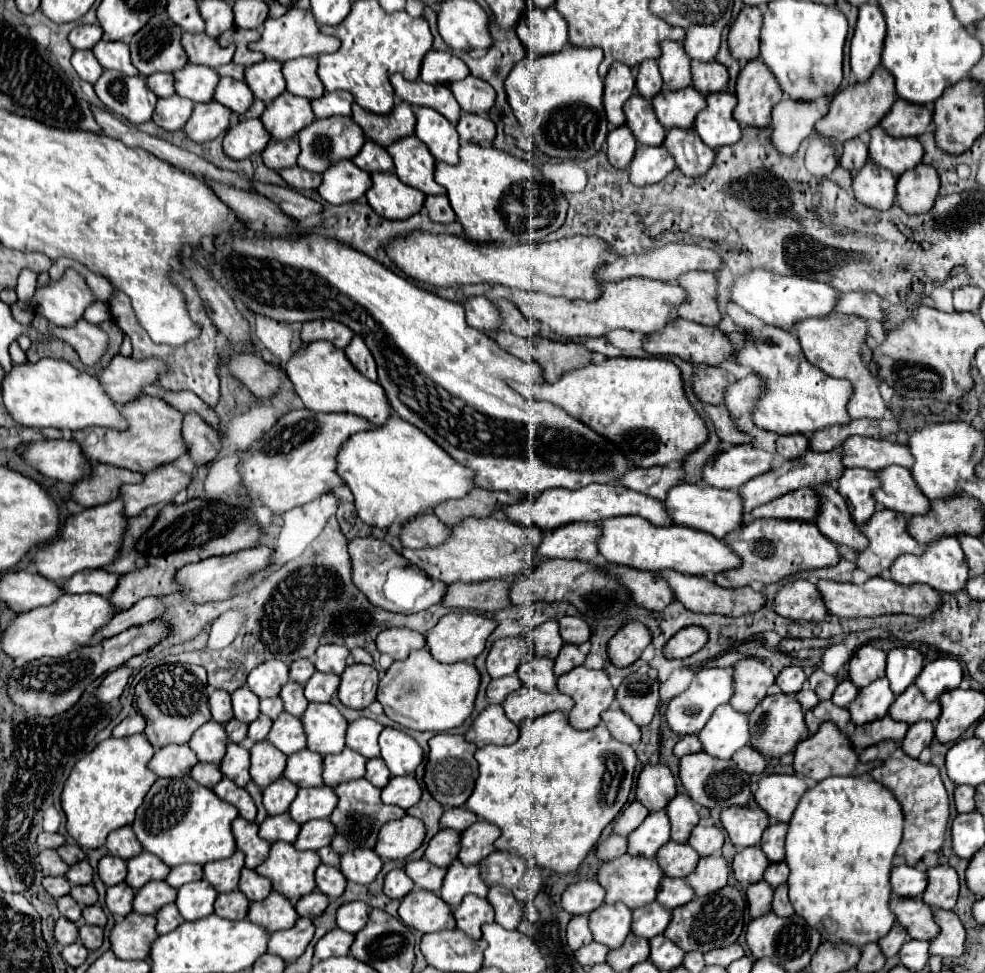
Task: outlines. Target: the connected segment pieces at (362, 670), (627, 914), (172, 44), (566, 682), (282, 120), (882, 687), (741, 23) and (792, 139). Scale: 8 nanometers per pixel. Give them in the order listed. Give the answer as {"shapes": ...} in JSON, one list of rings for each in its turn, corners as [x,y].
{"shapes":[[[[351,664],[341,674],[341,684],[337,688],[337,698],[345,708],[363,710],[375,700],[377,692],[377,670],[367,664]]],[[[623,902],[603,904],[589,914],[593,938],[607,948],[619,948],[631,932],[631,908]]],[[[165,12],[153,16],[131,38],[133,66],[143,76],[183,68],[187,64],[187,56],[181,48],[181,34],[183,30],[173,24]]],[[[577,666],[559,676],[557,690],[575,700],[575,706],[569,712],[569,724],[575,730],[595,728],[601,722],[601,712],[609,710],[615,700],[615,688],[611,686],[607,672],[589,670],[585,666]]],[[[283,92],[271,104],[267,104],[261,122],[275,142],[293,138],[301,128],[313,122],[313,110],[309,100]]],[[[879,678],[873,684],[861,688],[857,698],[849,704],[851,722],[855,726],[861,726],[865,722],[883,718],[893,702],[895,702],[895,694],[889,688],[889,680]]],[[[745,6],[733,22],[727,44],[729,52],[739,62],[749,62],[759,56],[759,30],[763,14],[757,6]]],[[[783,98],[771,112],[773,146],[785,156],[793,156],[821,118],[823,114],[817,110],[815,102],[795,102],[791,98]]]]}

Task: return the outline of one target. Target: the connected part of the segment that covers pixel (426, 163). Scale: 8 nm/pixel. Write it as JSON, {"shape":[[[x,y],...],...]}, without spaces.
{"shape":[[[407,136],[393,142],[387,146],[387,152],[393,158],[395,174],[403,184],[417,188],[423,194],[445,194],[445,188],[433,178],[435,158],[417,136]]]}

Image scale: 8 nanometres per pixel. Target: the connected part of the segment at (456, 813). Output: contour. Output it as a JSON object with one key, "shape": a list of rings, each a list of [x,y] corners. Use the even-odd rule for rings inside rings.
{"shape":[[[459,806],[459,808],[449,808],[443,812],[441,816],[441,824],[445,828],[453,828],[457,832],[463,832],[467,830],[471,824],[477,822],[477,816],[473,812],[469,812],[465,806]]]}

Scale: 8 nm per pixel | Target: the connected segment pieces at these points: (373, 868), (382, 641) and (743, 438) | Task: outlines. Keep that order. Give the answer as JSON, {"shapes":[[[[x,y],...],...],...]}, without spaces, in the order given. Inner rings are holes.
{"shapes":[[[[353,850],[341,856],[341,872],[355,884],[371,884],[379,874],[383,862],[375,850]]],[[[389,628],[377,636],[377,650],[381,654],[389,654],[393,660],[405,660],[413,650],[419,650],[419,648],[425,648],[425,636],[409,628]]],[[[705,406],[705,412],[713,420],[713,426],[721,438],[723,444],[751,444],[753,436],[751,434],[741,434],[737,426],[733,426],[733,418],[729,418],[729,410],[725,406]]]]}

